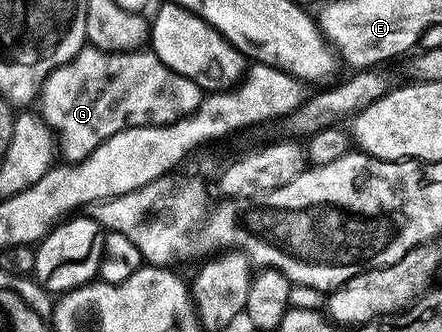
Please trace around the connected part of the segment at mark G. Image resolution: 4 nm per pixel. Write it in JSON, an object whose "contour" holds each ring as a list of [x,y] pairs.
{"contour":[[[83,47],[71,61],[48,74],[38,92],[36,109],[56,142],[61,160],[73,163],[83,161],[104,139],[128,127],[167,125],[196,111],[203,96],[200,86],[172,71],[149,48],[105,53]]]}

